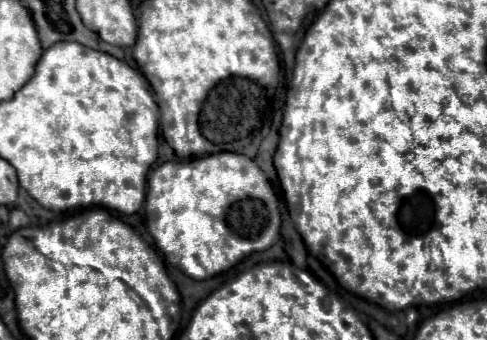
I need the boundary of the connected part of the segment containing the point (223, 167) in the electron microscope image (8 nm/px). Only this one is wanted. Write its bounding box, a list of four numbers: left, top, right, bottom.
[145,152,282,280]

